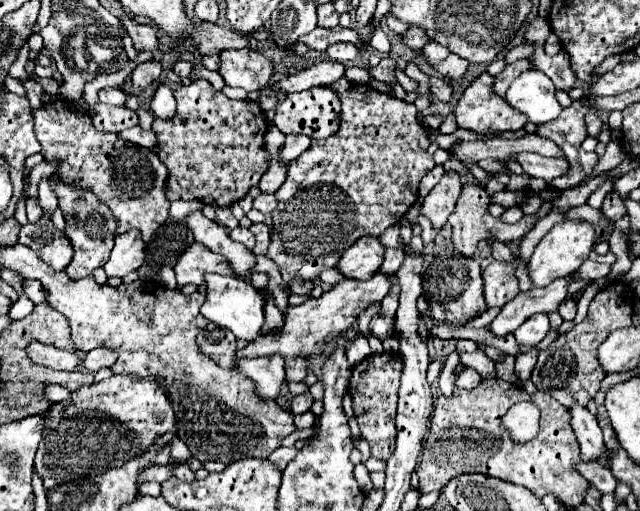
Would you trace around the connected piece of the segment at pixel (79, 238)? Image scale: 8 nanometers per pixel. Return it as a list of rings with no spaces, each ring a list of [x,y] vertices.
[[[60,184],[54,192],[58,198],[58,208],[62,210],[66,220],[66,238],[74,248],[74,256],[66,268],[66,274],[72,280],[90,276],[96,268],[108,262],[114,238],[116,238],[116,218],[112,216],[110,208],[104,206],[100,200],[96,200],[96,196],[92,196],[92,192],[88,190],[76,190],[72,186]]]

